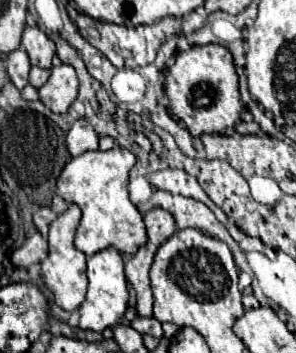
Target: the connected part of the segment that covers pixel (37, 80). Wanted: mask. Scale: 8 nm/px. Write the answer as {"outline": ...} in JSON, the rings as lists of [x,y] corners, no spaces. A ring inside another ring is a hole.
{"outline":[[[32,67],[30,71],[30,85],[34,85],[36,89],[40,89],[50,77],[50,69],[42,69],[42,67]]]}

